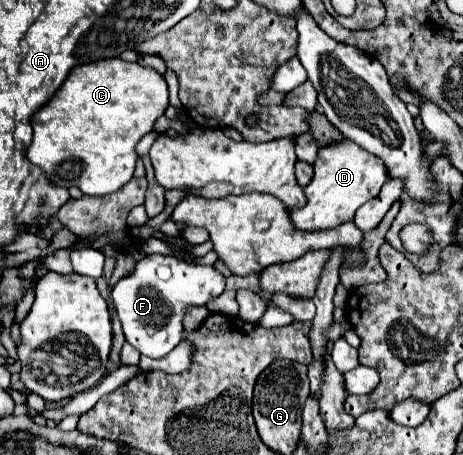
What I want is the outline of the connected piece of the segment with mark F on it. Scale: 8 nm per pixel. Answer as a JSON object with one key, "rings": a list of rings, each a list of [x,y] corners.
{"rings":[[[151,254],[111,288],[111,302],[123,324],[125,340],[143,356],[161,358],[183,338],[183,318],[193,306],[207,306],[223,292],[225,278],[213,266],[197,266],[179,258]]]}

